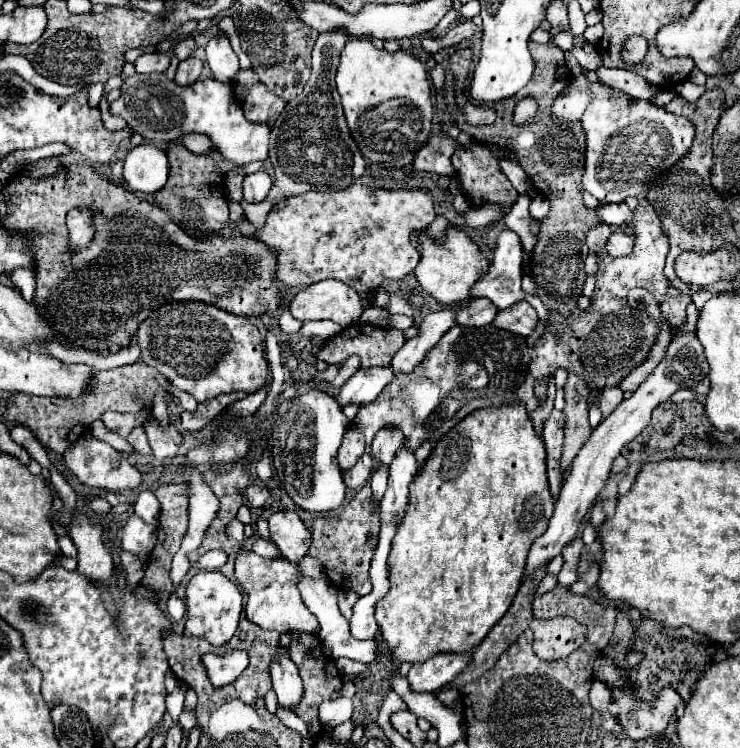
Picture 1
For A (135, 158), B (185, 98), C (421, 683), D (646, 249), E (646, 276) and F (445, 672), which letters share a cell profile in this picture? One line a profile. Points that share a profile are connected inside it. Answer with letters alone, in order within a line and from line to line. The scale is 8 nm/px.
A
B
C F
D E

